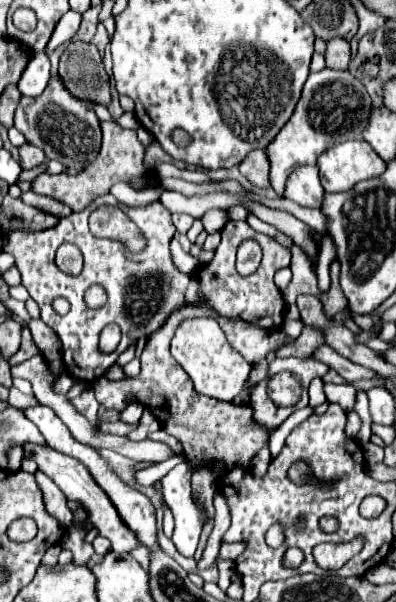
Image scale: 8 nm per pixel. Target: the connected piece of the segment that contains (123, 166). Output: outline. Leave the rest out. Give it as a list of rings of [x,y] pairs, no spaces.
[[[102,121],[102,149],[98,153],[98,157],[80,173],[80,175],[50,175],[50,173],[42,173],[32,181],[32,191],[40,193],[40,195],[48,195],[52,199],[58,199],[62,203],[66,203],[72,211],[82,211],[90,205],[90,201],[94,197],[104,195],[106,191],[110,191],[110,187],[118,181],[124,183],[134,183],[136,187],[140,187],[146,175],[144,169],[144,145],[140,145],[136,131],[124,129],[114,121]]]

